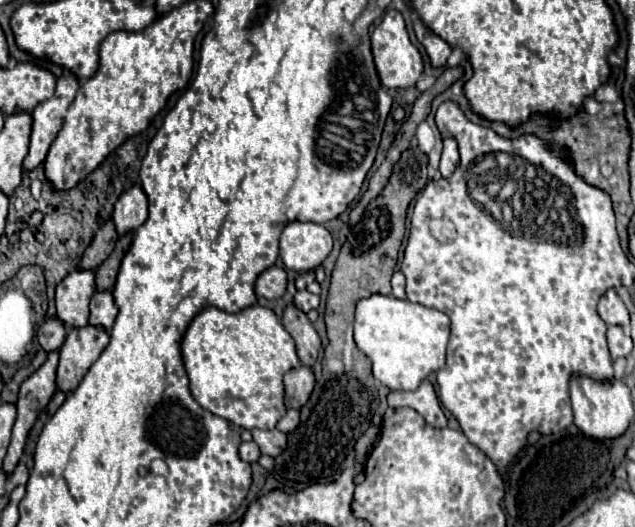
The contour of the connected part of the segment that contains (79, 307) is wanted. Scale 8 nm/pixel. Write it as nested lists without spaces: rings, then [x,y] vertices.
[[[73,270],[59,284],[55,292],[57,318],[65,322],[67,328],[77,328],[77,324],[87,324],[89,320],[89,298],[95,292],[95,272],[93,270]]]

